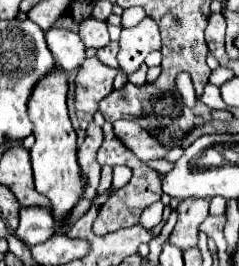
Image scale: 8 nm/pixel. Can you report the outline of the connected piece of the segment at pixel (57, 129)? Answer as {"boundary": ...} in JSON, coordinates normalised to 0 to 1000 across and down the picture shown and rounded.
{"boundary":[[[238,248],[222,271],[205,271],[188,293],[172,293],[155,338],[121,361],[121,444],[146,466],[138,511],[146,549],[130,556],[130,617],[146,654],[146,707],[163,729],[197,737],[222,774],[222,820],[238,835],[264,835],[272,812],[297,797],[297,782],[339,752],[347,729],[347,654],[322,617],[322,504],[297,474],[289,421],[280,421],[280,346],[289,308],[280,278]]]}

